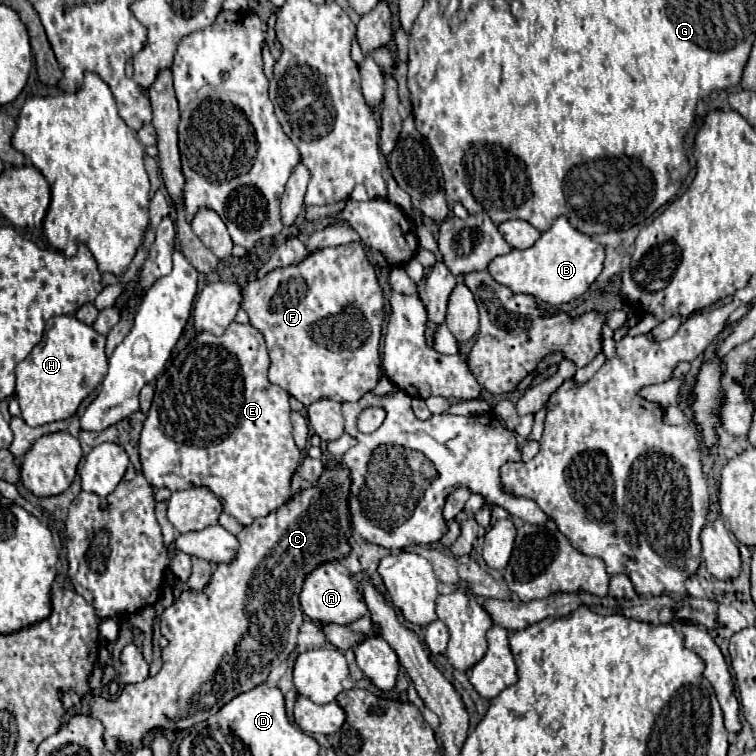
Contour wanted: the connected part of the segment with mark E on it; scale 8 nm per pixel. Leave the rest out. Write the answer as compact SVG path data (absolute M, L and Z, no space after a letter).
M232 322L222 336L202 332L166 372L166 378L162 374L156 380L156 394L140 434L146 480L154 488L208 488L222 500L224 512L244 526L286 504L300 450L292 440L290 396L268 380L262 332L238 322Z

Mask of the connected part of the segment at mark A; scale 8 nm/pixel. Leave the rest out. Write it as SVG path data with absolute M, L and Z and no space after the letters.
M328 562L322 564L320 568L316 568L314 572L310 572L304 580L304 588L300 592L300 604L304 614L318 622L318 624L340 624L340 626L348 626L352 622L356 622L358 618L368 614L368 608L364 604L362 592L358 590L358 586L354 584L354 580L340 572L338 562Z

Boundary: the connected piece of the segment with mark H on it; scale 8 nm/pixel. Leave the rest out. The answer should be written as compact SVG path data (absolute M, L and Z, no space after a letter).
M60 316L54 322L40 344L32 348L30 356L16 366L16 398L28 426L36 428L64 420L78 410L80 402L96 390L108 372L104 342L106 338L102 334L74 316Z

